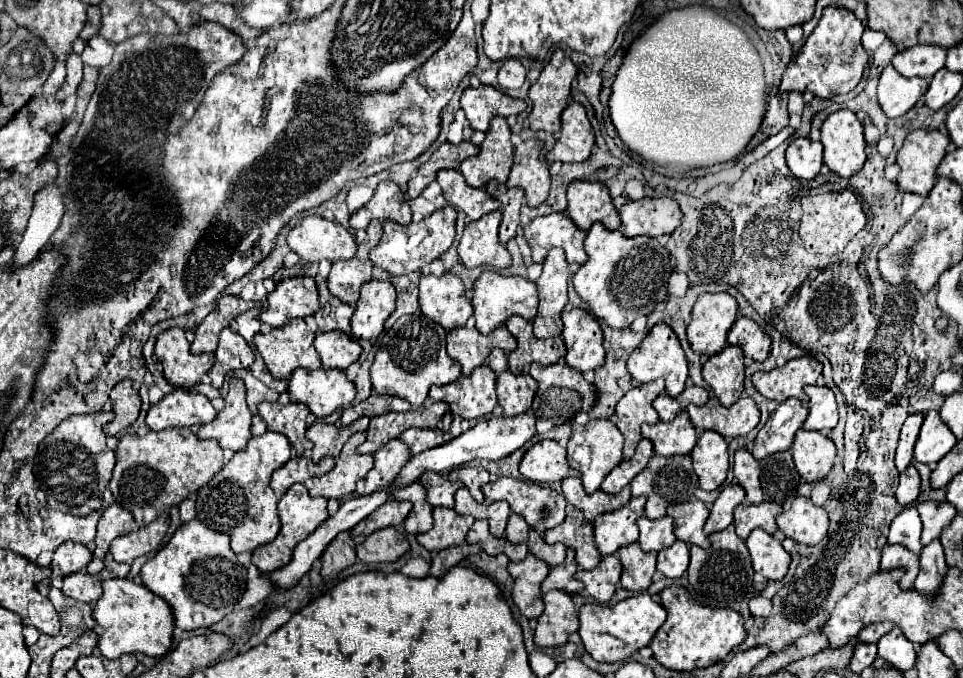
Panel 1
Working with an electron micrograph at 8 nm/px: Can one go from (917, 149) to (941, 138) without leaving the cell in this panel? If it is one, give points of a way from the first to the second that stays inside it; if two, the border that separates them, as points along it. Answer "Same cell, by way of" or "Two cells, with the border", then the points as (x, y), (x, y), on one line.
Same cell, by way of (935, 153)

